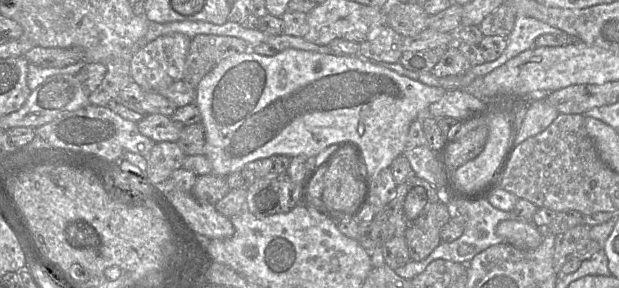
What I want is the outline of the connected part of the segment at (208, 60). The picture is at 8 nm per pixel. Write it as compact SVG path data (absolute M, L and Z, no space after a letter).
M210 34L196 35L191 39L183 80L196 89L202 78L221 60L249 49L249 44L241 38Z

